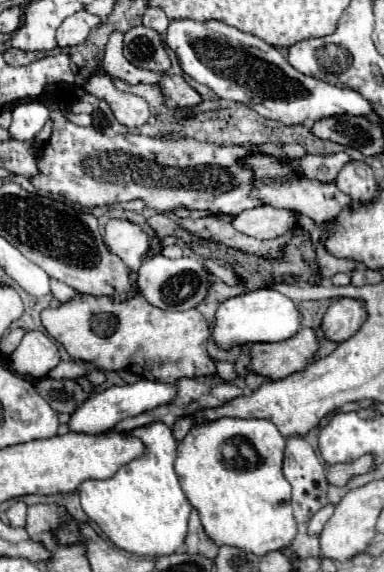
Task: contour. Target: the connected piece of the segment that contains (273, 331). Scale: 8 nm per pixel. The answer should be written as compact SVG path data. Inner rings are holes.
M257 289L237 295L217 309L215 331L213 339L223 349L241 343L269 343L269 341L285 341L293 337L301 329L301 311L297 309L295 301L281 295L275 289Z

